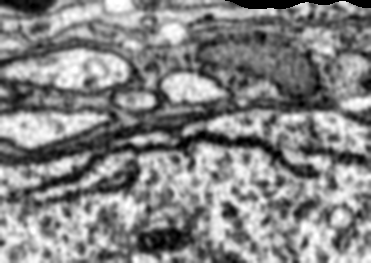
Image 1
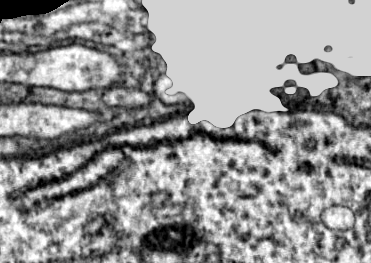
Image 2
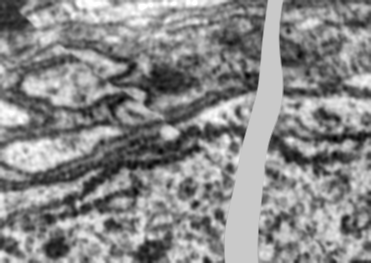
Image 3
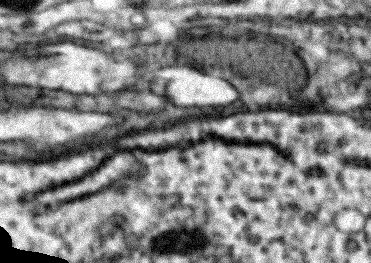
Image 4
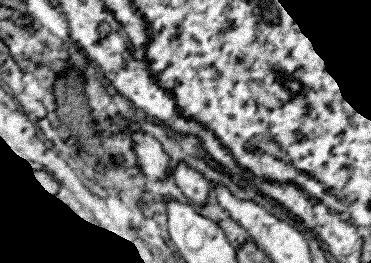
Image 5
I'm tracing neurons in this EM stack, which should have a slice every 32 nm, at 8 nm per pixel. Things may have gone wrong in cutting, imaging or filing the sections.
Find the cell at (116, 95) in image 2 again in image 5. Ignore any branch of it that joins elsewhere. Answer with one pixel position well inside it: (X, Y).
(194, 187)

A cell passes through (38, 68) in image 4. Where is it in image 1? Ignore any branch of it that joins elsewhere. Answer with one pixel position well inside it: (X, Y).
(80, 69)

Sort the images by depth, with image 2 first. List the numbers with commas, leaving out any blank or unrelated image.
2, 4, 1, 5, 3

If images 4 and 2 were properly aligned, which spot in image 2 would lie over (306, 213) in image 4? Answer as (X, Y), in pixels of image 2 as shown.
(295, 210)

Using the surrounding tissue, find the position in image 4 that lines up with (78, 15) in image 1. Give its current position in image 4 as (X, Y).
(67, 12)

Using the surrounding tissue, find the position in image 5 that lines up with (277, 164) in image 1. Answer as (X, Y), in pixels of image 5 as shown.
(151, 41)

